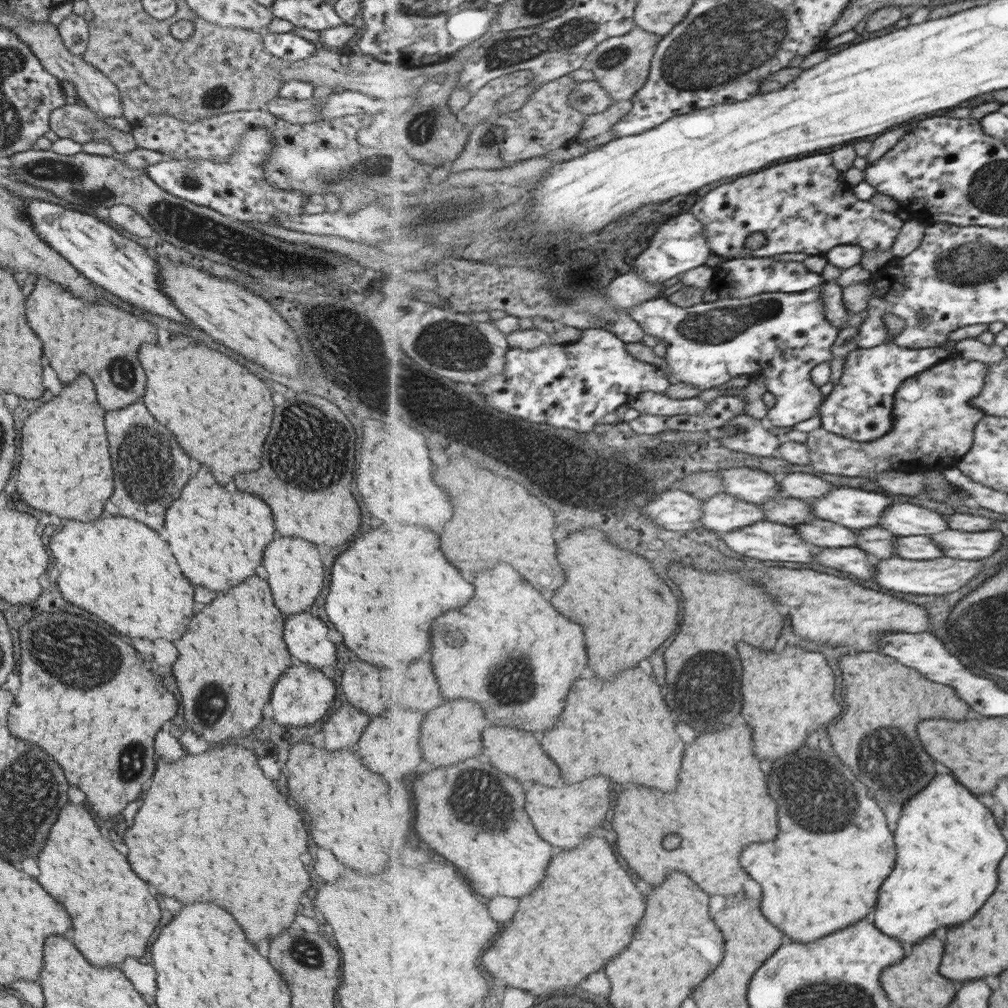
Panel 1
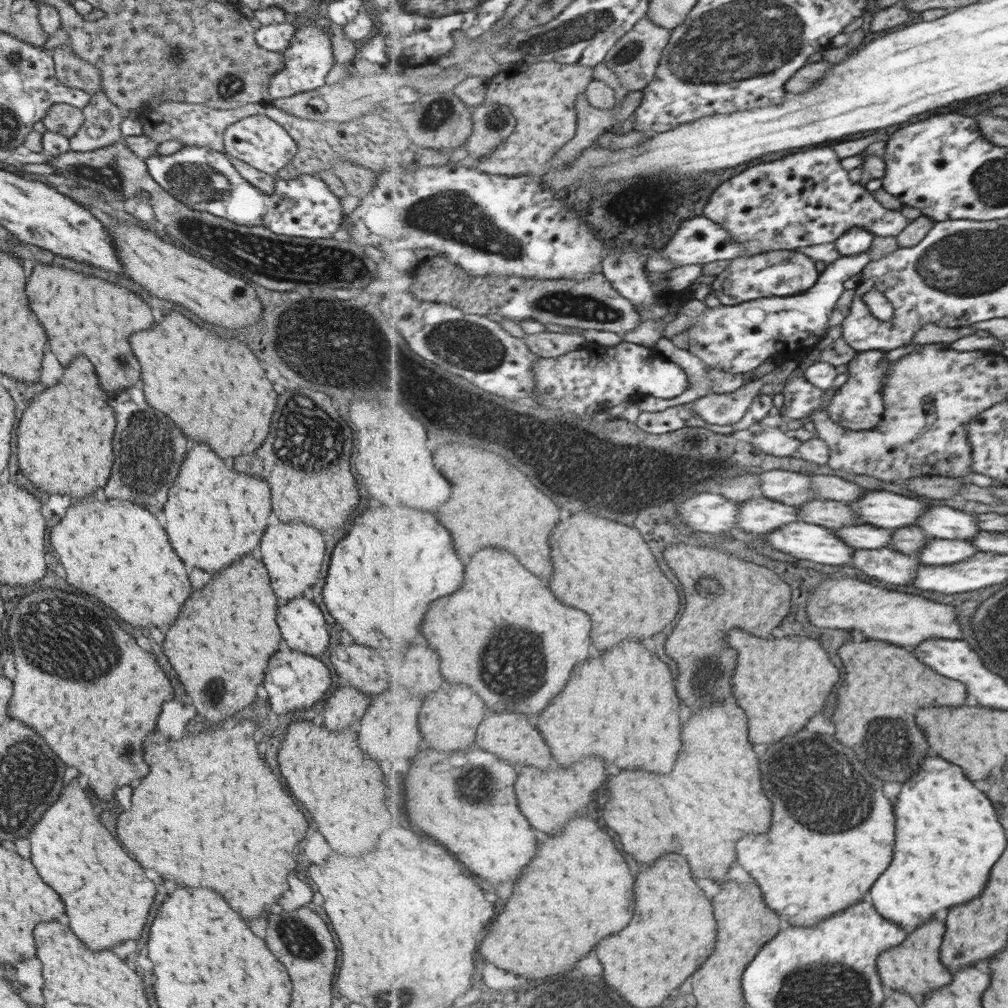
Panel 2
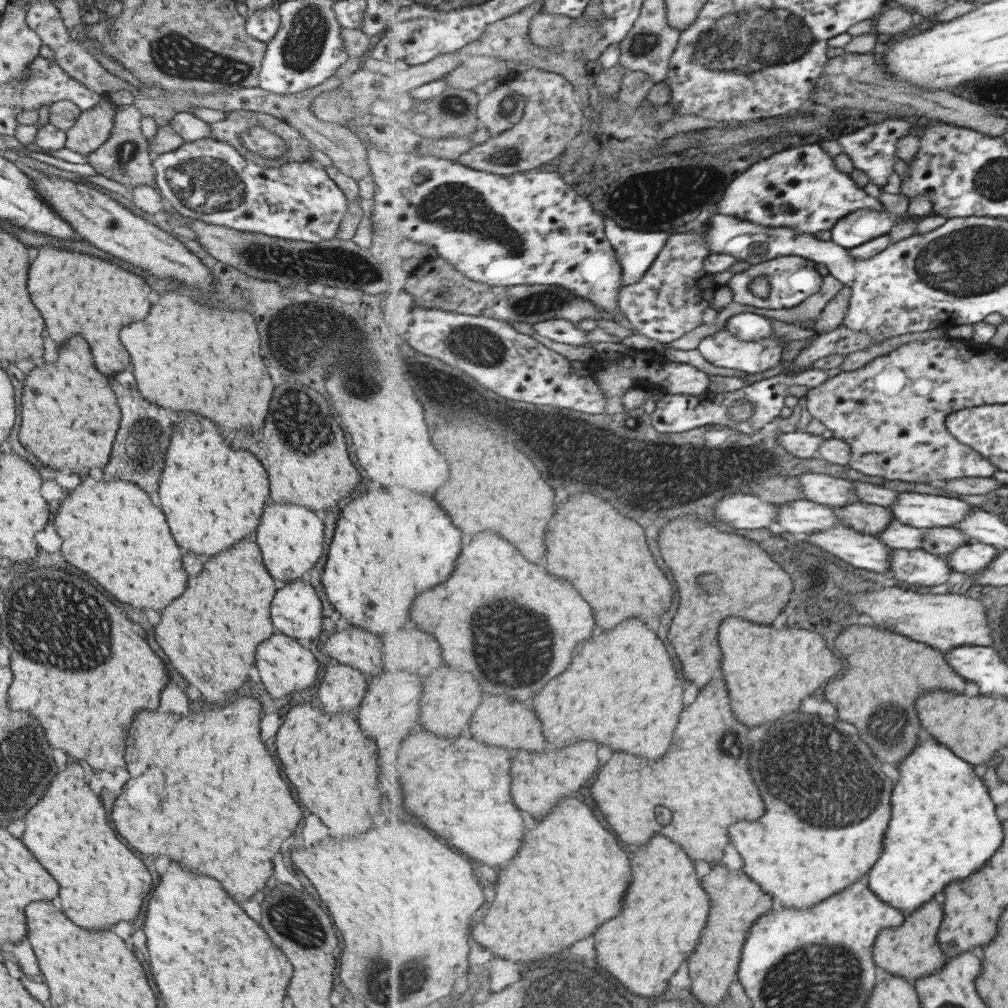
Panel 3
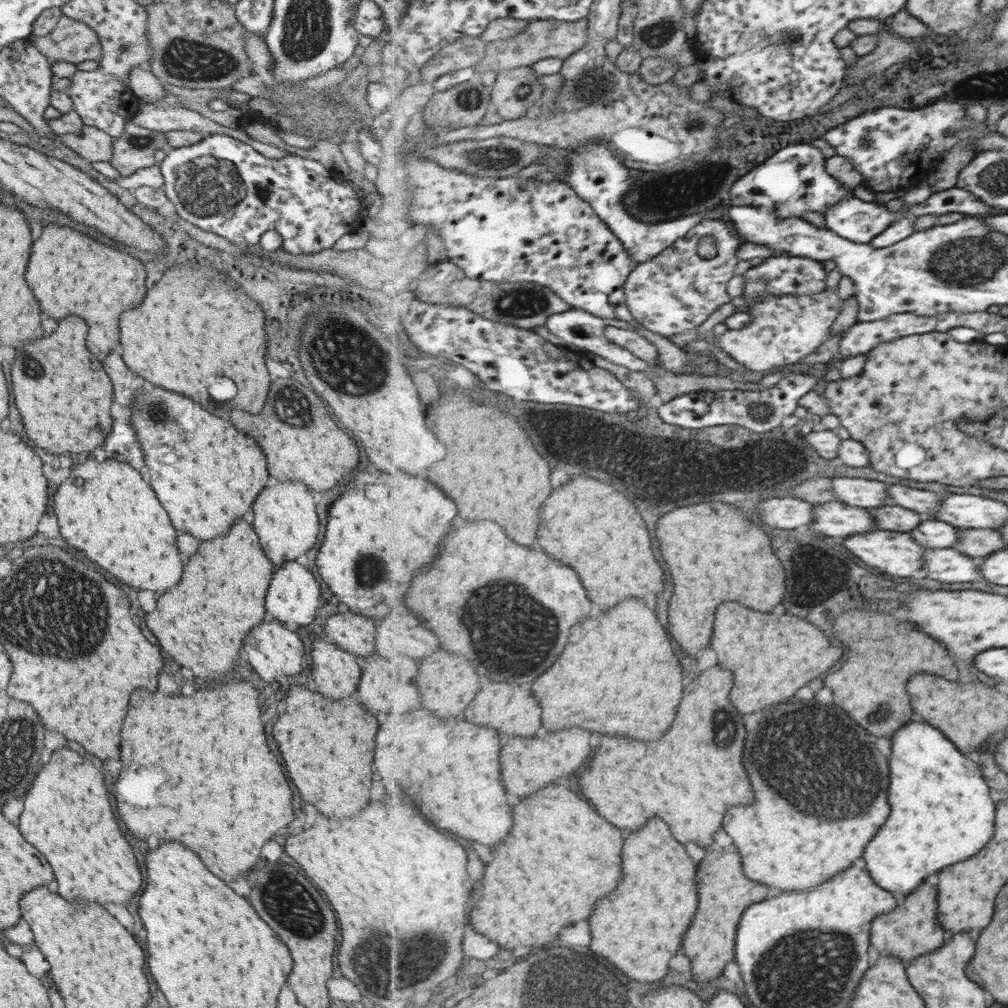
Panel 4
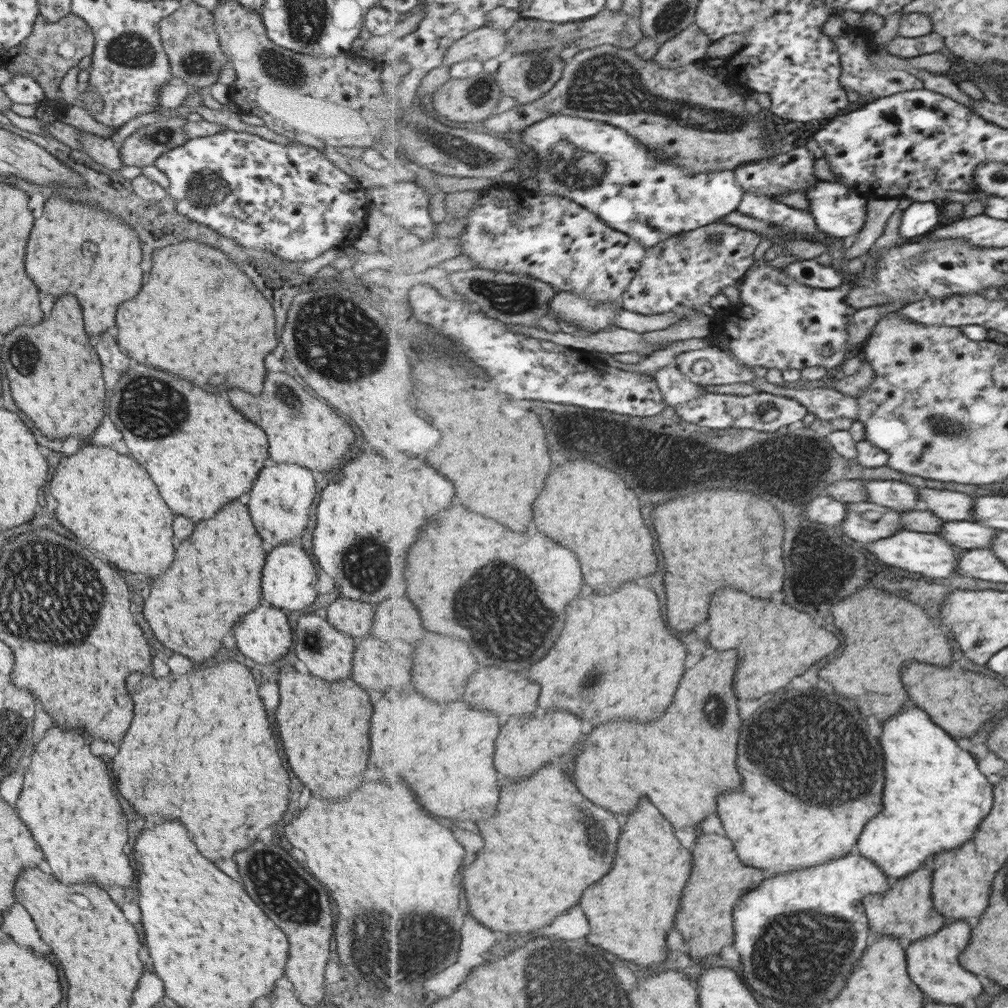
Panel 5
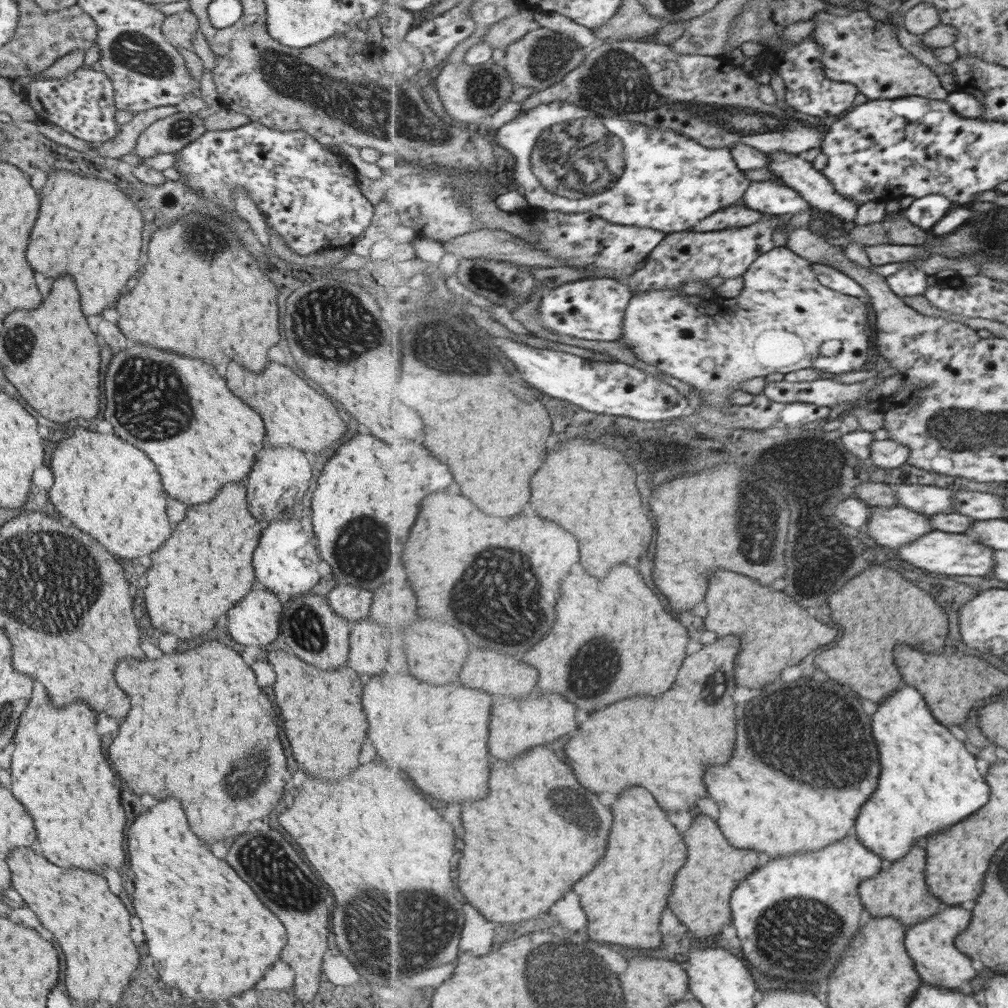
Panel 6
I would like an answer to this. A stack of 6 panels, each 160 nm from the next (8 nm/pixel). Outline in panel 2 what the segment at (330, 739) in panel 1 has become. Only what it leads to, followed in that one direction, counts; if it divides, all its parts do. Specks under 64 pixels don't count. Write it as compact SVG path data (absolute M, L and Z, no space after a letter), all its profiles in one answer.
M341 683L335 693L327 699L327 702L322 702L322 710L324 726L327 730L337 730L337 728L347 728L353 722L357 722L361 718L361 714L365 712L365 708L369 706L369 696L357 692L353 686L347 686Z

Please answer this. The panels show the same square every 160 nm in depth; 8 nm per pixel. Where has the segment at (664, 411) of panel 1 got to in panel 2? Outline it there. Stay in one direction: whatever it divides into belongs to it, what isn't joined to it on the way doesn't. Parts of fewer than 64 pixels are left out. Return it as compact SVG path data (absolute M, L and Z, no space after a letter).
M782 362L771 373L759 378L757 381L750 380L737 392L731 394L710 393L692 401L694 411L706 420L709 428L712 425L732 425L738 423L753 399L759 395L763 384L774 382L775 375L782 371Z

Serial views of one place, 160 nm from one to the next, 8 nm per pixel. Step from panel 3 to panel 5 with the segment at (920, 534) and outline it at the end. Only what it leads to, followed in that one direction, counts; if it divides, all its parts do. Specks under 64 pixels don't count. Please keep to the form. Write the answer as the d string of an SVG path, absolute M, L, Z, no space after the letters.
M953 521L946 523L937 532L946 538L953 546L973 550L978 548L992 548L994 538L1000 530L992 526L985 526L977 521Z

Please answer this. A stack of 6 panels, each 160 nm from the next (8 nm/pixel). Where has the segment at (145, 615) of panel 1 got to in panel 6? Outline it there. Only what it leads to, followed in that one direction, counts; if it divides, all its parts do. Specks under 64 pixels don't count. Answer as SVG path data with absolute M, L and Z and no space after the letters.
M75 428L71 438L57 444L49 464L53 486L47 498L63 518L101 542L109 554L133 560L151 554L167 540L171 526L165 514L165 492L155 466L135 446L117 436Z

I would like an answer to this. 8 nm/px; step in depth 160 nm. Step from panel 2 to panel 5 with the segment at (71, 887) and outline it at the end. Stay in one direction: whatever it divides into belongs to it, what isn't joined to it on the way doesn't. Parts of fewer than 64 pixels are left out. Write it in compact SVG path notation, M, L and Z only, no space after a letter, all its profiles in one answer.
M49 728L35 752L31 754L31 764L25 770L23 788L17 798L17 816L29 828L33 840L39 844L51 874L63 884L83 884L91 882L97 886L129 886L133 880L133 870L129 868L129 860L123 852L127 844L127 826L121 808L117 806L111 792L111 778L107 774L107 766L95 758L87 746L81 730L59 730Z

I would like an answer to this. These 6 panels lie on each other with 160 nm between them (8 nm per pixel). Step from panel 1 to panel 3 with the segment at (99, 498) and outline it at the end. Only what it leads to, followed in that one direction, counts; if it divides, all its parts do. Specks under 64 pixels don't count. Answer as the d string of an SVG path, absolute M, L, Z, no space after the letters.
M81 336L69 338L53 364L39 364L27 374L20 404L19 444L43 466L85 476L91 468L103 469L107 464L119 424L119 408L107 378L93 368L89 348Z

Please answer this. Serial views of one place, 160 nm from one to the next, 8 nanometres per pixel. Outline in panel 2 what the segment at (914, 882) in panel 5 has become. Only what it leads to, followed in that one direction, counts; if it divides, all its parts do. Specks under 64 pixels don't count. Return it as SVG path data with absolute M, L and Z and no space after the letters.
M933 920L921 926L921 930L915 929L901 945L886 950L878 958L878 970L882 982L891 989L910 994L921 1007L930 992L952 984L953 972L944 965L940 957L945 932L945 924Z

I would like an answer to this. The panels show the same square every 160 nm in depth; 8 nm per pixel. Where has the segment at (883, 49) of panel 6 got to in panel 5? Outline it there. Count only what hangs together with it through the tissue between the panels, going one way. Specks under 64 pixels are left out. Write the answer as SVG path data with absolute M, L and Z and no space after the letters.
M851 28L843 36L833 37L838 51L841 53L842 66L844 68L840 81L841 86L847 90L855 91L861 95L874 96L875 98L885 98L898 93L913 90L925 89L924 81L911 72L910 68L904 70L891 69L888 71L878 70L873 67L869 58L869 53L873 53L876 49L870 46L870 38L872 32L861 28Z

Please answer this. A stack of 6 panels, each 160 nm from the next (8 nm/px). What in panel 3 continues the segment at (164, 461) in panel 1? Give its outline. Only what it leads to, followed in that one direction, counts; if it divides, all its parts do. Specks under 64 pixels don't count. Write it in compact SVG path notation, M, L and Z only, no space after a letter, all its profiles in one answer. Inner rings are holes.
M125 370L125 372L115 374L113 378L109 378L109 386L111 386L111 390L117 396L117 406L121 410L121 424L119 424L119 430L115 434L115 442L112 444L113 450L109 454L111 460L102 469L103 480L121 478L121 480L133 482L135 486L141 486L143 492L151 494L151 492L157 490L157 482L159 482L161 470L165 466L163 454L165 454L165 448L169 444L171 422L175 418L171 418L173 414L169 410L155 408L153 404L145 402L139 396L131 370ZM131 458L135 458L135 460L131 460ZM143 458L147 458L147 460L143 460Z

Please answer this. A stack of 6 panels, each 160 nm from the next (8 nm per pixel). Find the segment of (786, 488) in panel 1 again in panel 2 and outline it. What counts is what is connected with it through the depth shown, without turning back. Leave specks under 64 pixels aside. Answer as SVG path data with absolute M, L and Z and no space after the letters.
M811 475L812 485L819 498L850 503L866 495L868 490L835 475Z

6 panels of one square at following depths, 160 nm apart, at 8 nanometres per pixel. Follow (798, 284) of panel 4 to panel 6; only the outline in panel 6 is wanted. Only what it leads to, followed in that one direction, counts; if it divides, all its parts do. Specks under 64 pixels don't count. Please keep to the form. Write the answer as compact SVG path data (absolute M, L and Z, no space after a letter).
M812 263L812 269L823 286L828 286L846 295L869 300L869 294L864 286L861 286L861 283L851 278L845 271L831 265L817 263Z

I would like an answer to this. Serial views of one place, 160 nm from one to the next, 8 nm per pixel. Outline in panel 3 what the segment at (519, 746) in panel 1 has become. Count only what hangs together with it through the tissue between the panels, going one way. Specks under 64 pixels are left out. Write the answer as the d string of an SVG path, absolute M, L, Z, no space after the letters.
M491 696L483 704L480 704L474 718L472 718L469 730L475 734L477 740L481 740L485 744L491 744L491 746L545 752L545 748L549 744L543 730L541 730L540 718L535 716L533 708L527 706L527 702L521 704L521 702L511 700L507 696Z

